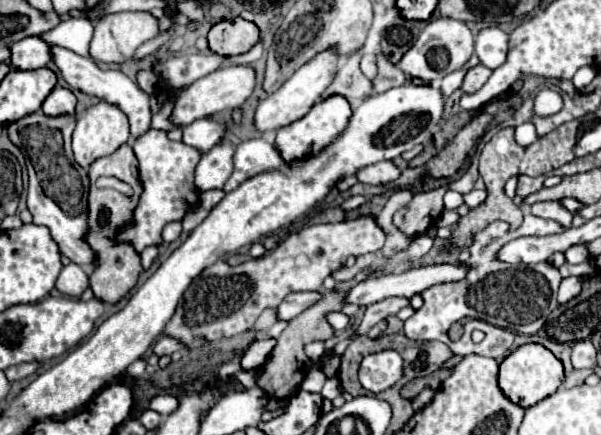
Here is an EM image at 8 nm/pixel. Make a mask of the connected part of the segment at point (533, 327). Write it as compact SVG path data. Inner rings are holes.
M526 214L522 226L514 232L508 230L508 222L502 222L502 220L490 222L484 230L480 230L472 238L472 244L468 246L468 252L470 252L468 262L476 262L476 268L470 268L464 280L426 288L420 294L424 300L422 308L416 310L414 316L410 316L404 324L406 336L412 340L440 340L454 350L454 342L448 338L448 330L460 318L484 320L488 324L512 330L516 334L536 334L546 324L550 312L558 306L556 294L558 294L558 284L562 276L558 268L554 268L548 262L538 262L534 266L514 266L514 264L500 262L496 254L506 242L514 238L520 238L526 234L558 234L564 230L566 228L560 222L538 218L534 214ZM478 286L482 286L484 296L480 294Z

